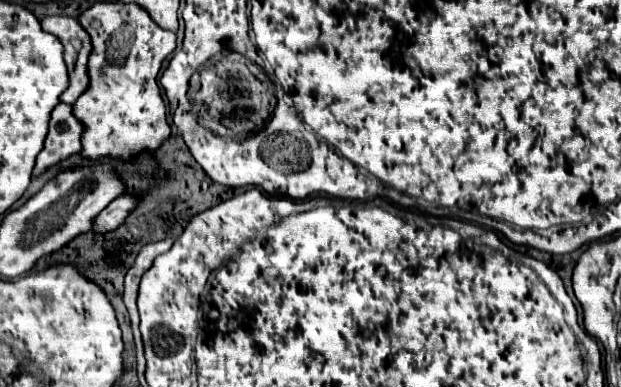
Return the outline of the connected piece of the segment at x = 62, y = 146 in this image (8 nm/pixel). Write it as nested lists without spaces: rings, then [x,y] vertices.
[[[58,104],[50,114],[50,130],[42,152],[36,158],[34,178],[66,160],[68,156],[80,152],[82,124],[74,118],[70,104]]]

